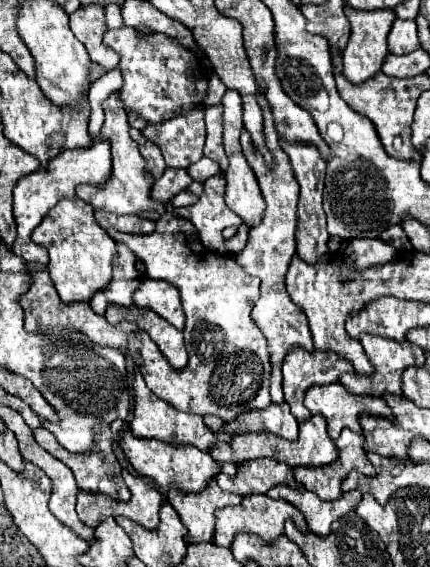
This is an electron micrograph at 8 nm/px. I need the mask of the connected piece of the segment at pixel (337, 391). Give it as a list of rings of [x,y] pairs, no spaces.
[[[326,384],[326,386],[312,386],[306,390],[304,406],[312,414],[322,414],[328,422],[328,436],[336,440],[342,428],[350,428],[354,432],[360,430],[360,412],[370,412],[372,416],[386,416],[390,418],[392,412],[384,398],[378,396],[354,396],[342,388],[342,384]]]

